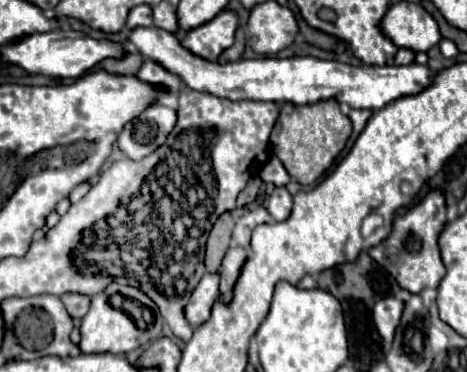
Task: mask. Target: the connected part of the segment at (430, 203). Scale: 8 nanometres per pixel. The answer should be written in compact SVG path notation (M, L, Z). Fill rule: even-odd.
M429 191L417 205L407 209L403 215L395 215L391 235L383 239L379 245L371 247L369 255L379 265L383 265L403 289L411 293L421 293L427 287L437 289L439 281L445 275L445 265L441 261L437 245L439 233L443 231L445 223L447 223L445 197L441 191Z

